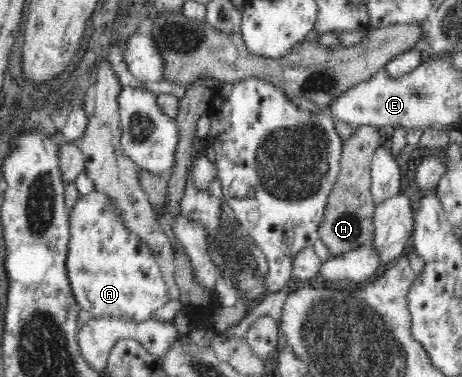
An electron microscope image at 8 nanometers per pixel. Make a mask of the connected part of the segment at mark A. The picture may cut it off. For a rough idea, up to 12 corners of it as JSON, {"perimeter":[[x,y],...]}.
{"perimeter":[[96,192],[72,210],[67,268],[93,317],[170,301],[151,249]]}

